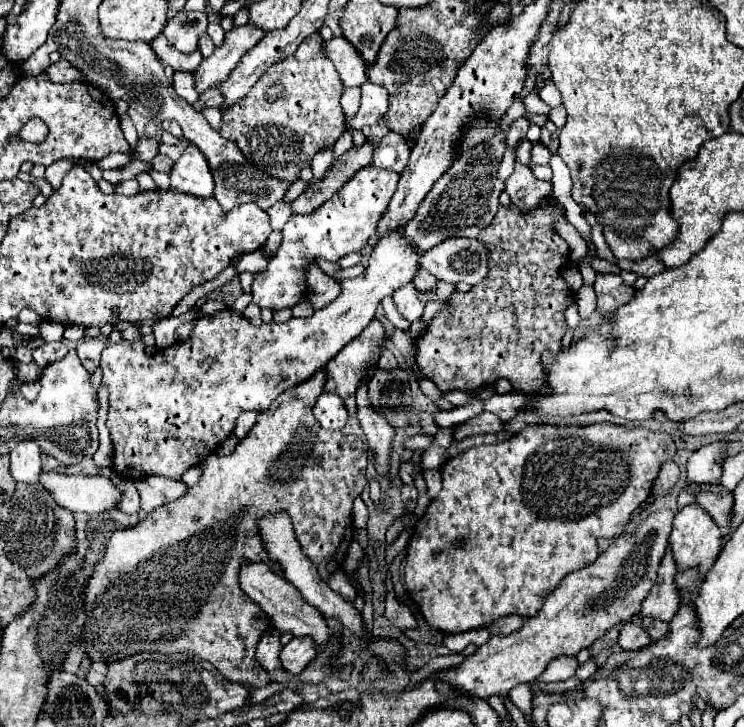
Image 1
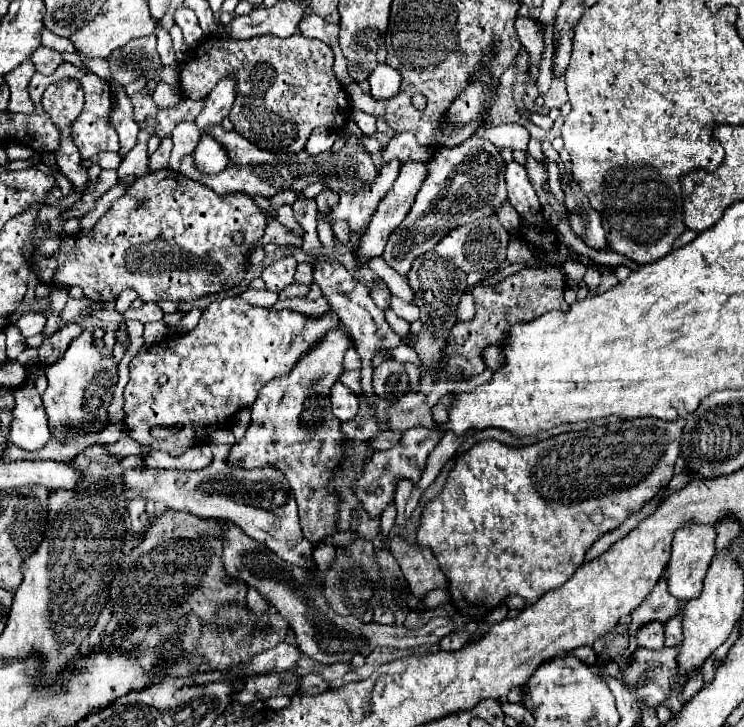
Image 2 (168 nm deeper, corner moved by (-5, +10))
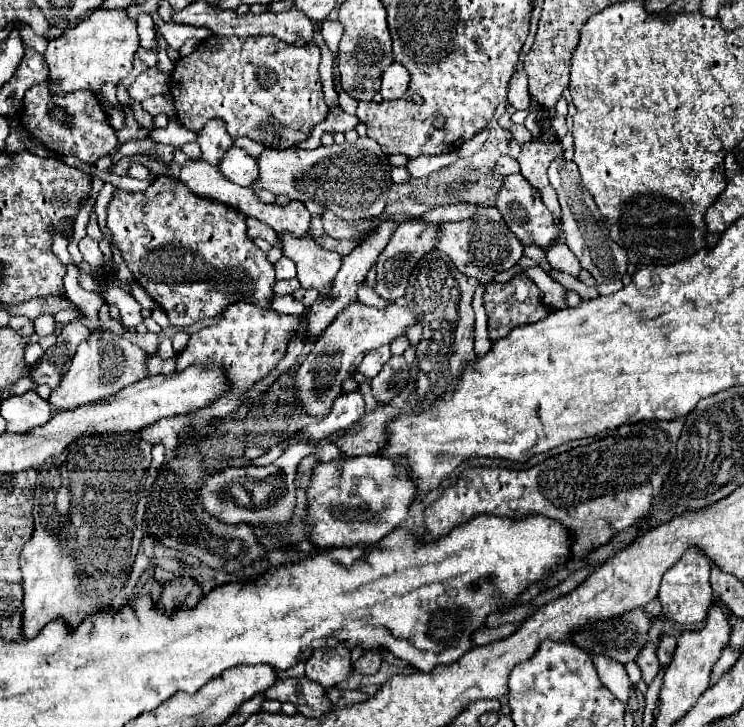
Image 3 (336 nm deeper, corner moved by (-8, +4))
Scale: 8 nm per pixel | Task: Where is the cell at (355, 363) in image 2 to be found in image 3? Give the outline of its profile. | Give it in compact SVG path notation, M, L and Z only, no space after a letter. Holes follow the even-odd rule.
M380 346L372 352L368 352L362 360L362 364L358 366L358 372L366 378L374 378L374 374L378 374L378 370L392 358L392 352L388 346Z

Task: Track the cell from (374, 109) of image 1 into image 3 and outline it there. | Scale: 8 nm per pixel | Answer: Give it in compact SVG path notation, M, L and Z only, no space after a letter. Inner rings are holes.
M394 62L388 66L388 70L382 74L382 88L380 88L380 94L384 100L398 100L404 96L404 92L408 90L408 84L410 84L410 74L408 70Z

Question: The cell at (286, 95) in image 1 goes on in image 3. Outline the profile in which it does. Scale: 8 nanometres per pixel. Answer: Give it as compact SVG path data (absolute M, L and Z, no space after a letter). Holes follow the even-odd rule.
M208 36L200 46L176 62L170 80L170 92L176 106L178 120L192 132L200 132L208 120L220 118L226 122L226 130L232 140L248 136L262 142L268 148L292 148L310 136L312 128L326 120L328 106L322 94L320 82L320 48L316 44L288 44L272 36Z

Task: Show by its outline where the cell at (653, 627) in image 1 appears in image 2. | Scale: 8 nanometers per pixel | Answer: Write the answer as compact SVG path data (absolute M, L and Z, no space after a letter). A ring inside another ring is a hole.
M681 614L673 616L671 620L667 620L665 626L665 646L675 646L683 642L683 630L681 630Z

